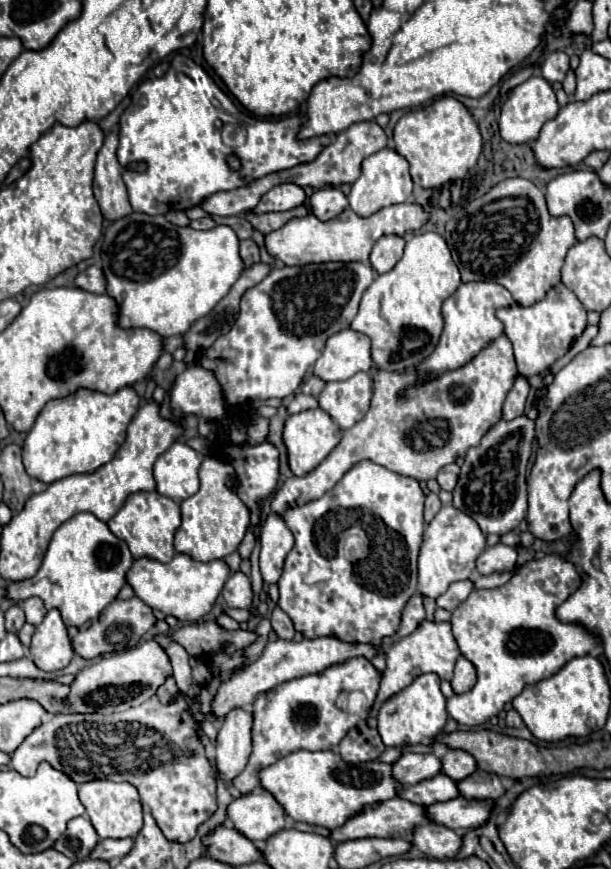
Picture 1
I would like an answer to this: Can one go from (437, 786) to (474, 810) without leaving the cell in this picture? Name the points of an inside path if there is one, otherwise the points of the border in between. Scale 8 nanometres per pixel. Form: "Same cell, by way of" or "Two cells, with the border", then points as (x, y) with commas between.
Two cells, with the border (424, 806), (433, 805), (437, 802), (449, 801), (450, 799), (455, 799), (459, 796)

